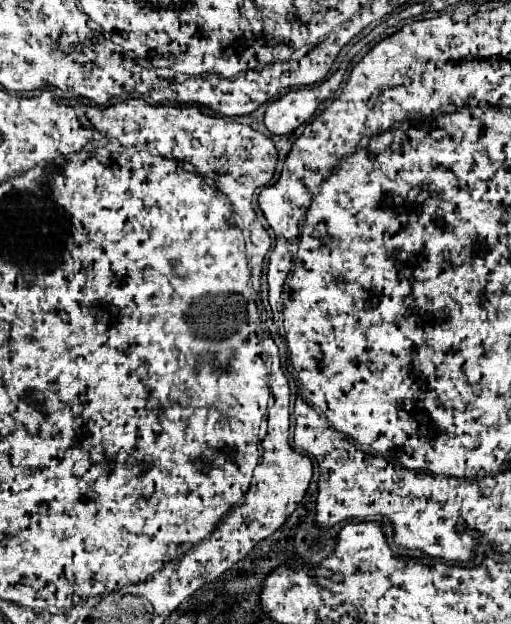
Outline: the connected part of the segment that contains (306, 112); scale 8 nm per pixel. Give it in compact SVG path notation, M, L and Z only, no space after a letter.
M338 71L322 81L318 87L288 91L280 99L270 103L264 115L268 131L274 135L286 135L304 125L316 113L316 109L338 91L342 77L344 71Z

